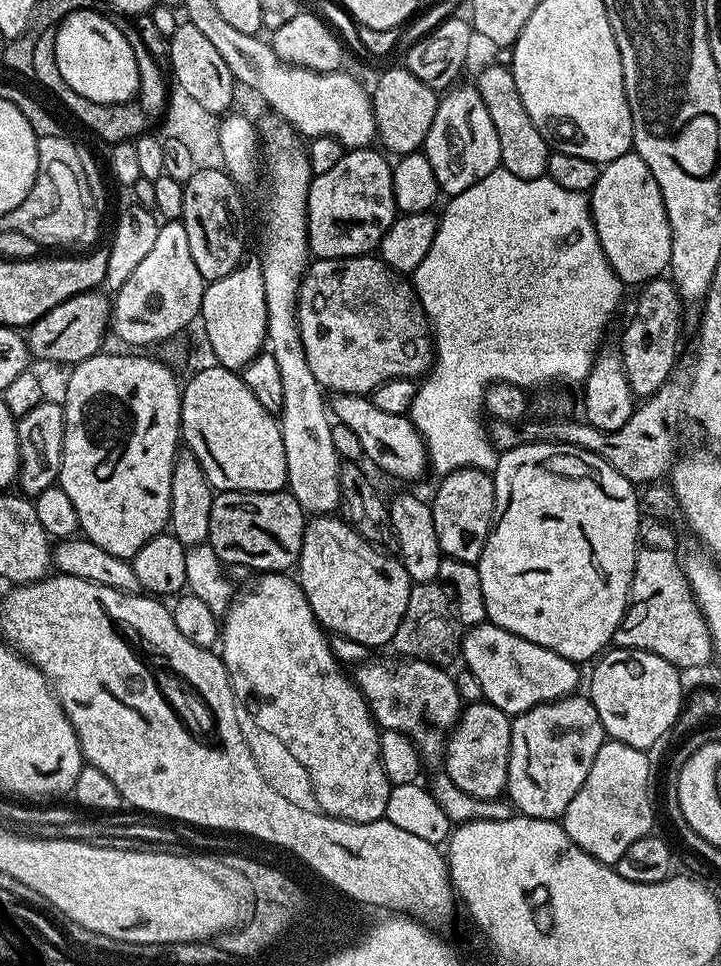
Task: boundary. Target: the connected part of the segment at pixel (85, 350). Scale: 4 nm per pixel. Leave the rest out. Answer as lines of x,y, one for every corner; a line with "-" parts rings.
100,290
83,292
58,306
54,306
54,310
42,314
42,318
38,318
27,329
26,343
29,353
35,359
37,356
40,360
53,360
56,364
68,364
67,366
78,365
86,358
97,355
105,347
104,335
107,337
110,332
110,300
102,293
103,291

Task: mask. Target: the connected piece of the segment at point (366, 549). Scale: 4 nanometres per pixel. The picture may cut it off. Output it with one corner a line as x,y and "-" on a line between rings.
316,514
304,525
298,583
306,594
310,610
329,633
345,636
370,650
376,650
383,644
391,645
398,622
402,622
402,614
406,614
406,602
410,602
413,585
399,559
392,557
391,560
384,552
387,551
363,540
339,515

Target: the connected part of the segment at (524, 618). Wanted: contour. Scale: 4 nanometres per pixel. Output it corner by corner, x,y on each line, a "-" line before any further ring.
525,442
518,445
514,450
499,453
494,469
494,479
496,483
496,517
492,528
489,530
485,545
482,548
481,556
475,562
476,569
478,570
478,578
482,578
482,598
486,598
486,614
488,615
488,620
493,624
502,626
502,630
510,630
510,634
518,634
518,638
526,638
526,642
534,642
538,646
546,646
546,650
554,650
554,654
562,654
562,658
566,658
567,660
583,662
583,660
589,659
588,661
591,661
593,658
599,657
612,644
614,630
618,630
618,626
624,617
624,612
628,609
628,591
632,585
636,549
638,547
640,526
642,523
642,515
640,516
640,504
642,508
642,500
641,497
640,500
636,497
636,492
638,492
637,485
631,484
622,474
618,474
618,470
614,470
614,466
610,466
610,462
598,458
598,454
594,454
590,450
575,448
572,444
546,444
543,442

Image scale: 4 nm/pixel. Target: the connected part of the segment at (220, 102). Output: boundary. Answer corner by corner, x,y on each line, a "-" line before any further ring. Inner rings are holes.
187,22
177,23
172,36
167,37
167,62
172,63
171,79
187,94
196,98
206,110
215,114
229,111
238,85
230,74
230,66
218,54
218,49
198,30
198,26

